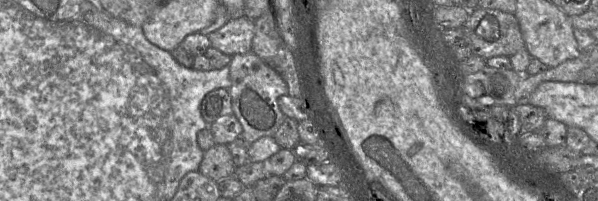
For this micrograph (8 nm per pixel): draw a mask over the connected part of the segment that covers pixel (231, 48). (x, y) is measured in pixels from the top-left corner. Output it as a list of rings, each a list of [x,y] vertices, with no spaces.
[[[242,16],[228,20],[221,28],[210,33],[208,38],[212,47],[233,56],[252,50],[254,33],[254,20]]]

